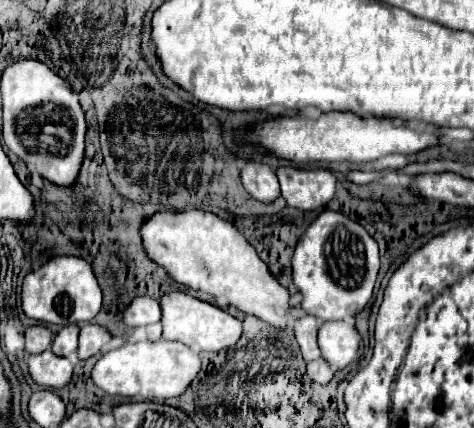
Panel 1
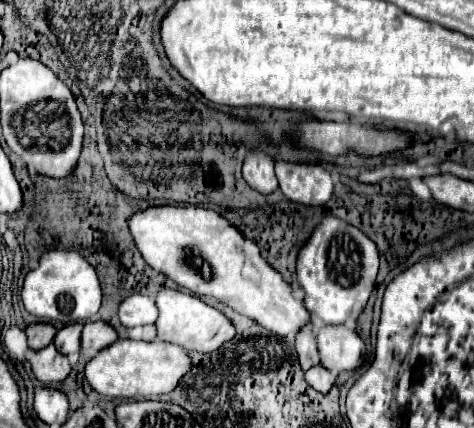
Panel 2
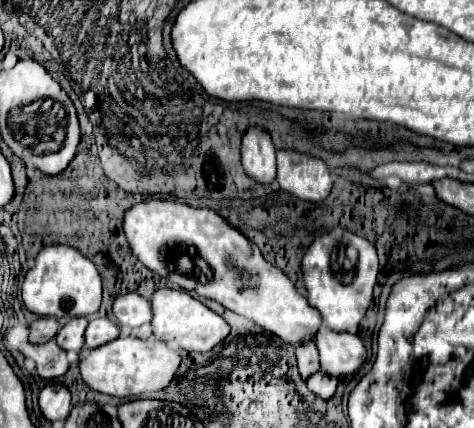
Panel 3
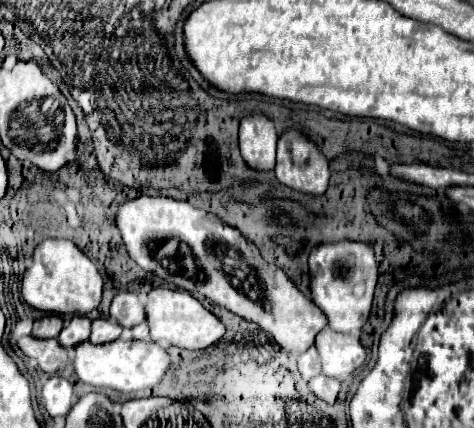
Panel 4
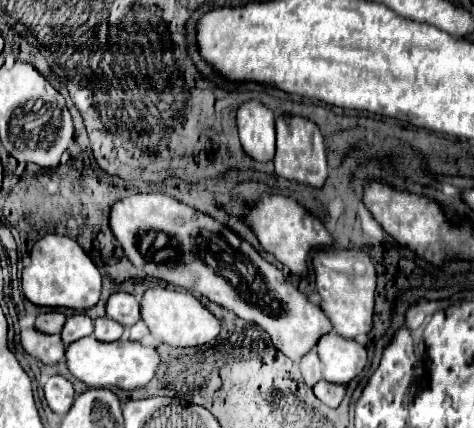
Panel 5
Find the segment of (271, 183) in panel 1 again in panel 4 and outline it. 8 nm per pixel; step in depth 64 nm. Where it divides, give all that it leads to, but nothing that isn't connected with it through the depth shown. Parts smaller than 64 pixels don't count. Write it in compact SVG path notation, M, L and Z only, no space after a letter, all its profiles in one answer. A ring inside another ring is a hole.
M252 112L240 122L240 152L252 168L272 170L276 162L276 128L274 122L260 114Z

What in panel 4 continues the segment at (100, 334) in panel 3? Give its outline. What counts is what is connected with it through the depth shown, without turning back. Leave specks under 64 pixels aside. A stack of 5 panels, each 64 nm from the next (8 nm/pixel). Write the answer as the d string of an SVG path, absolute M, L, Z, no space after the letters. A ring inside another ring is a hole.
M96 318L92 322L92 334L90 338L94 340L94 344L106 344L106 342L114 342L118 340L122 334L122 326L108 320L108 318Z

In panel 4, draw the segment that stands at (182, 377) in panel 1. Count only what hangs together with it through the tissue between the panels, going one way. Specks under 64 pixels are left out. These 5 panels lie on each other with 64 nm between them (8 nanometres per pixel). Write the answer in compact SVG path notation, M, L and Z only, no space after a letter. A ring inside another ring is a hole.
M84 340L74 346L74 372L76 376L96 388L112 388L118 392L138 392L154 388L166 368L170 364L170 358L166 350L152 342L144 340L114 340L108 344L92 344L90 340Z

